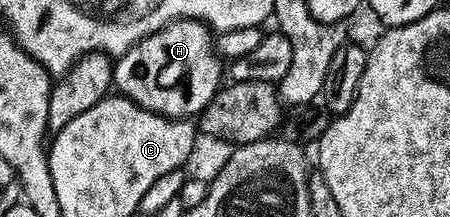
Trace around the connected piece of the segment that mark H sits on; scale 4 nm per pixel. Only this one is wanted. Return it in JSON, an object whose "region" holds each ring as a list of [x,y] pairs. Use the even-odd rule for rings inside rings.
{"region":[[[195,19],[172,20],[154,34],[142,37],[130,49],[119,53],[112,69],[112,83],[119,95],[128,97],[151,112],[168,116],[171,120],[199,117],[206,105],[216,97],[226,76],[226,68],[216,48],[213,29]]]}

